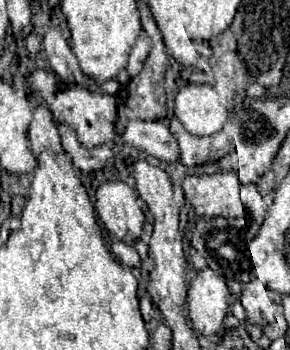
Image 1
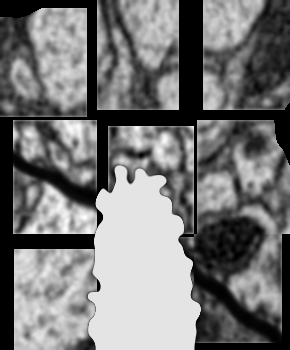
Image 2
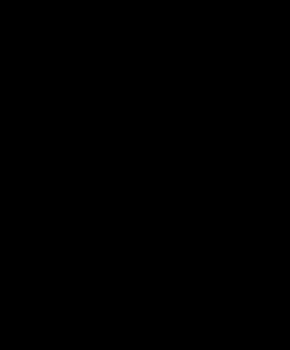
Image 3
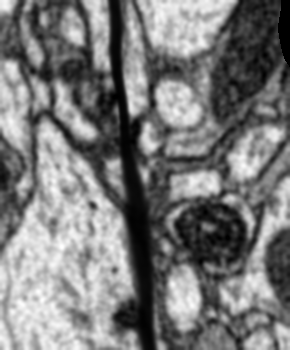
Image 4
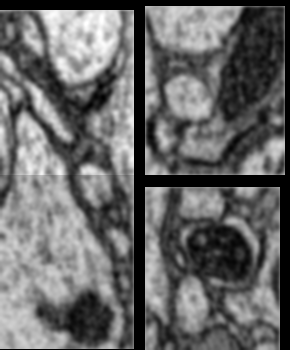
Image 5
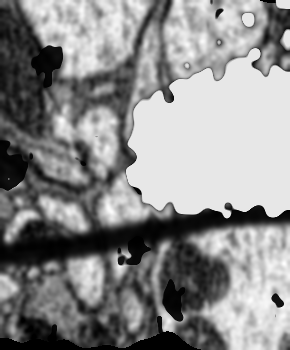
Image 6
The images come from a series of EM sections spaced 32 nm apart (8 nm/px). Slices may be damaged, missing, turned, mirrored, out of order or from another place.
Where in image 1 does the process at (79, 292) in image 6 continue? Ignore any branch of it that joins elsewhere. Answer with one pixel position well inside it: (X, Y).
(208, 299)

